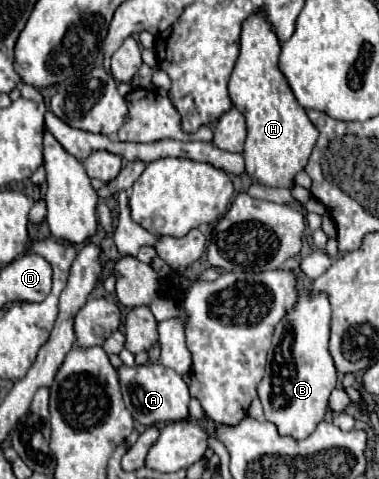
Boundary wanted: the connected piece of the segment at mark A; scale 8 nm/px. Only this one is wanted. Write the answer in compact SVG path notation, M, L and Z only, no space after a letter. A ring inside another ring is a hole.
M155 343L149 349L149 357L153 361L151 367L133 365L133 367L117 369L119 379L121 379L125 405L127 405L129 413L145 427L153 427L153 425L167 423L167 421L187 421L187 419L191 419L189 417L189 389L187 389L183 377L177 371L157 365L159 355L161 355L161 345Z

